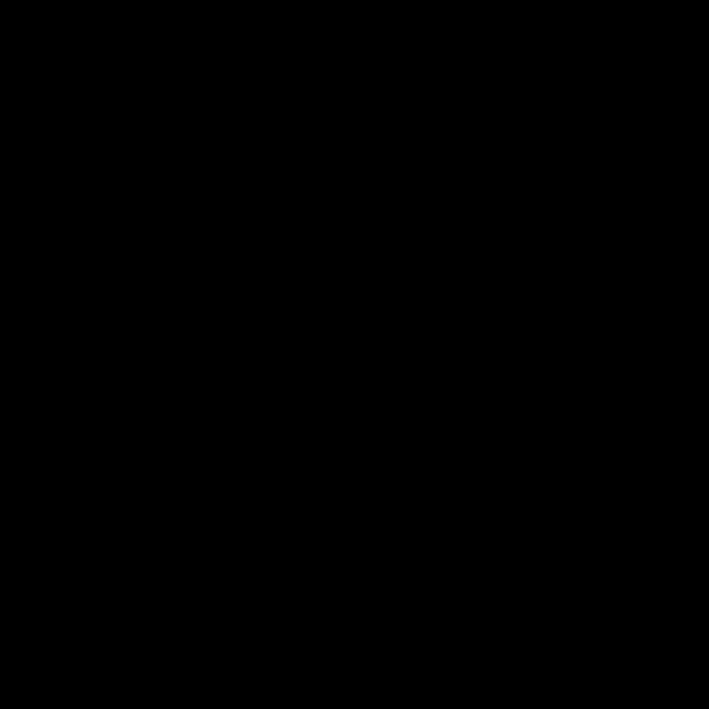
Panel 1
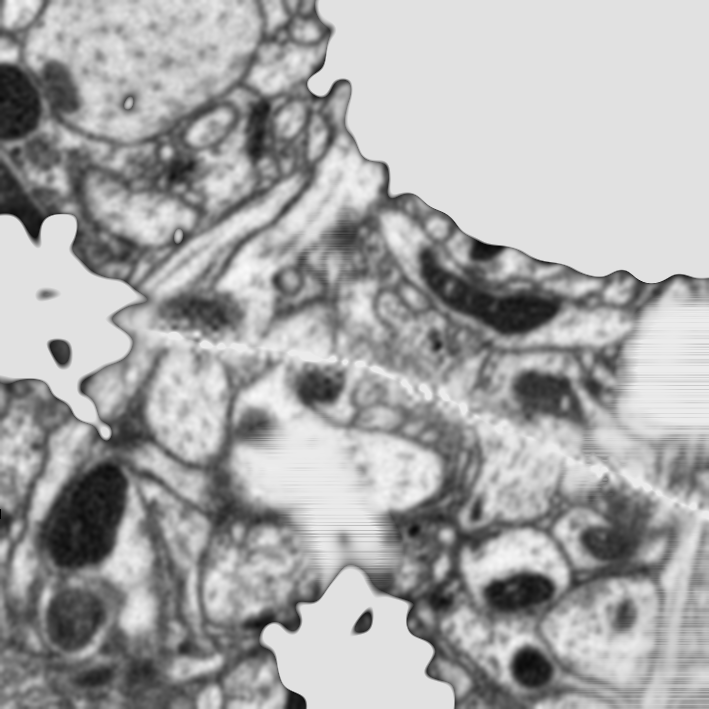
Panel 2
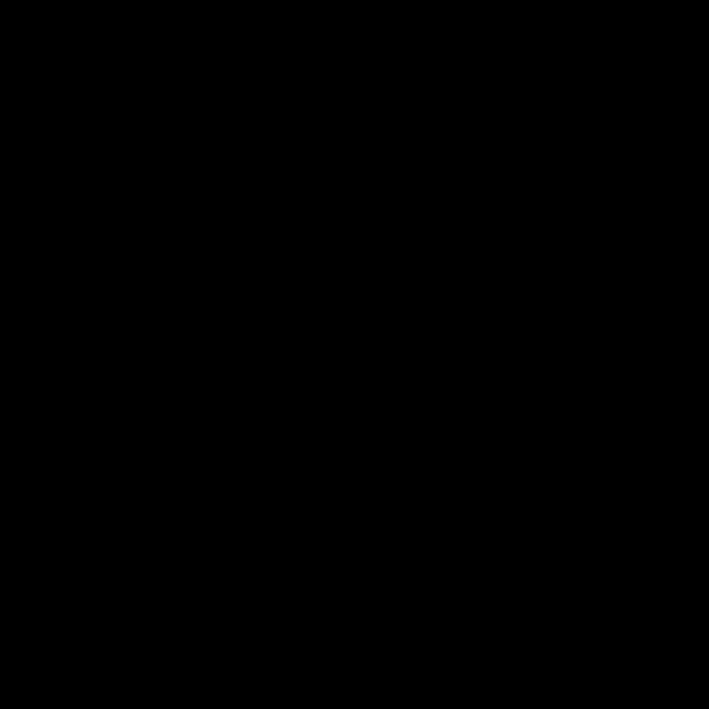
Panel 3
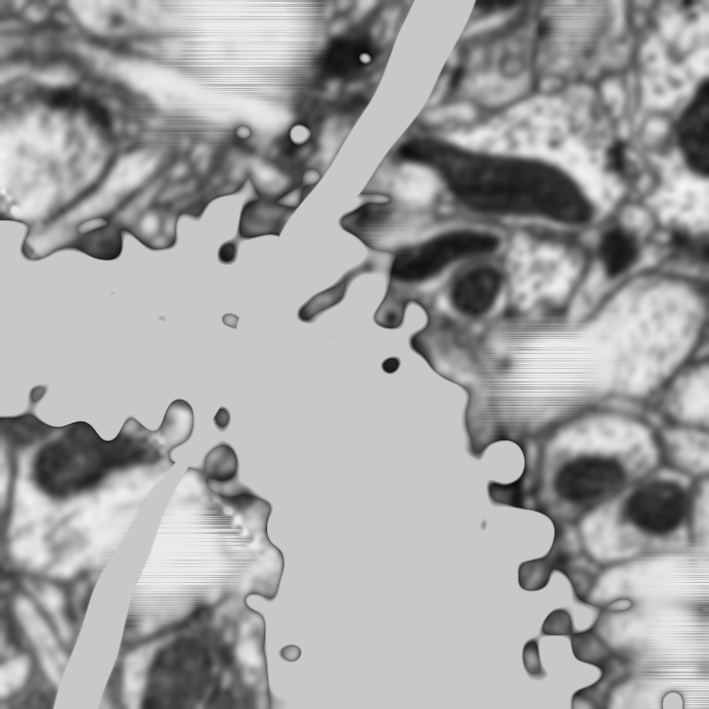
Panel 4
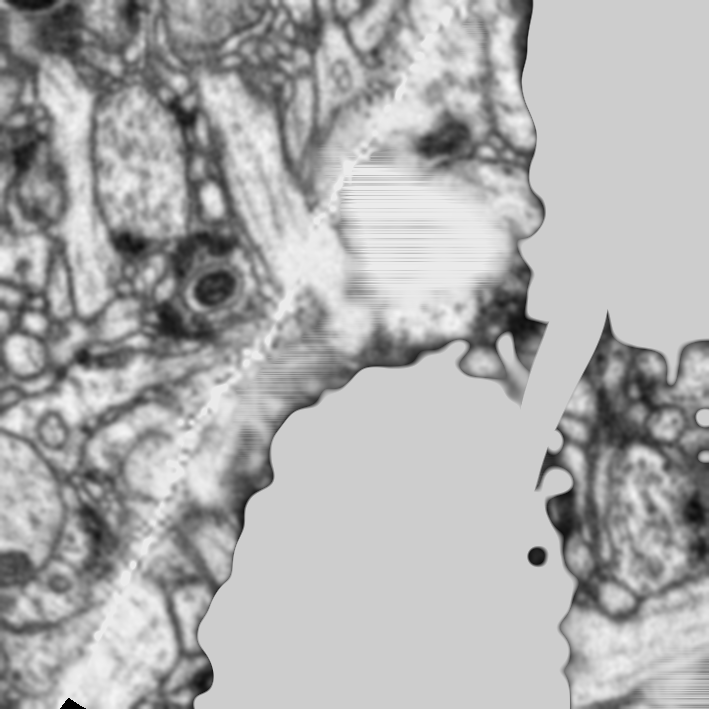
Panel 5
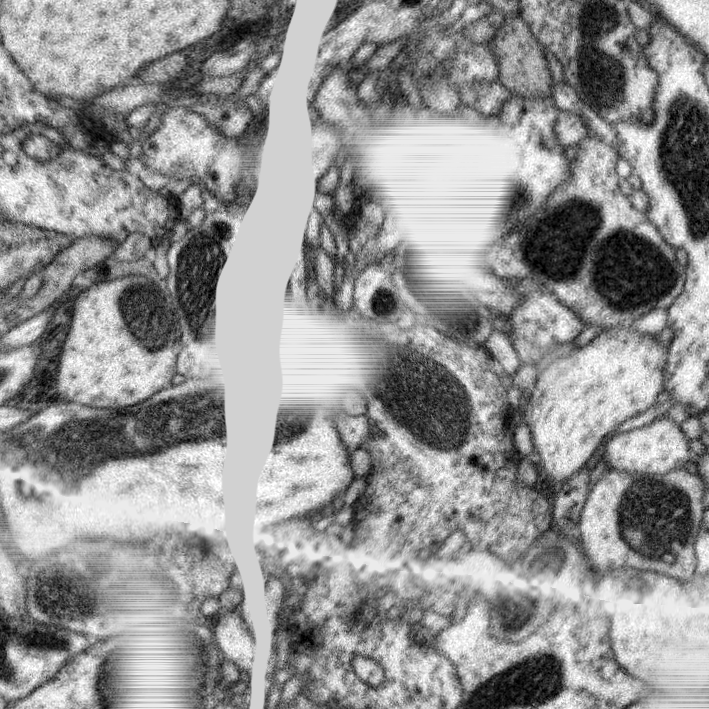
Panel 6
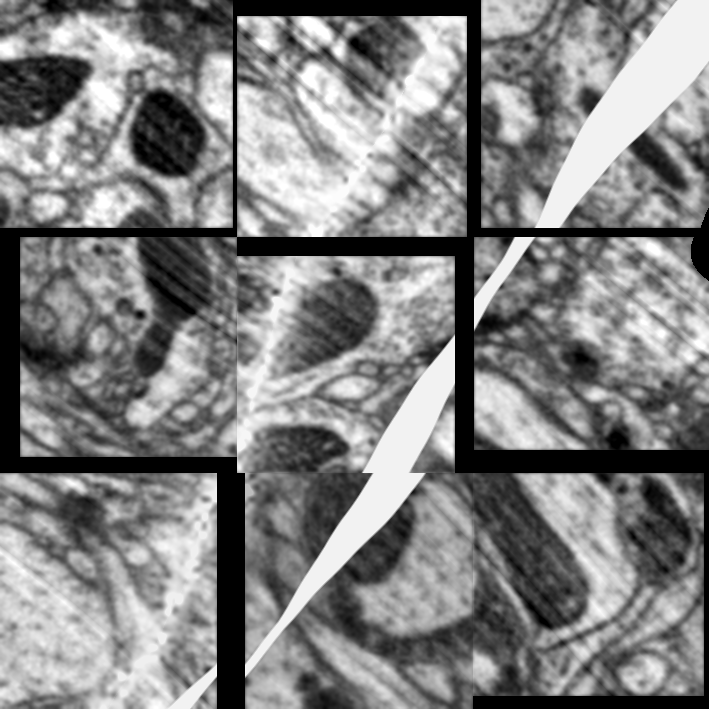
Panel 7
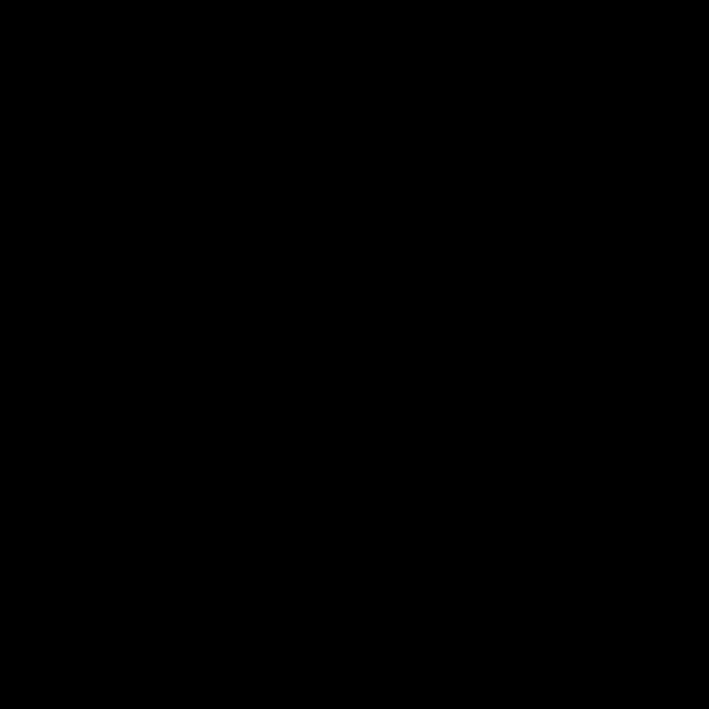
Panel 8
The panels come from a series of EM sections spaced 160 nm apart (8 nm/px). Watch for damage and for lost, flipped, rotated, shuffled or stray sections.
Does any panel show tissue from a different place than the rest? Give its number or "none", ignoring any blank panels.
none

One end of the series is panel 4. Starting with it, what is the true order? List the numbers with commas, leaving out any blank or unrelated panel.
4, 7, 6, 2, 5

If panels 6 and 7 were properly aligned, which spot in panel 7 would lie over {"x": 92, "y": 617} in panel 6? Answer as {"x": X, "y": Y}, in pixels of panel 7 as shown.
{"x": 681, "y": 531}

